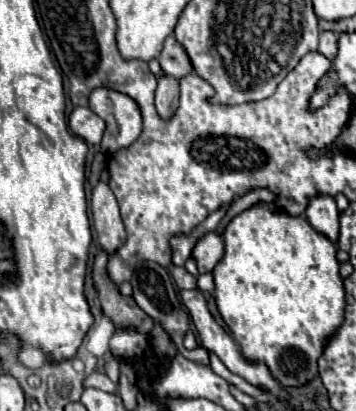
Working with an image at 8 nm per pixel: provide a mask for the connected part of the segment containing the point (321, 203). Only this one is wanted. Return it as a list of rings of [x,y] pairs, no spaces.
[[[330,194],[310,196],[306,218],[318,232],[326,234],[332,242],[338,240],[338,208],[336,208],[334,196]]]

